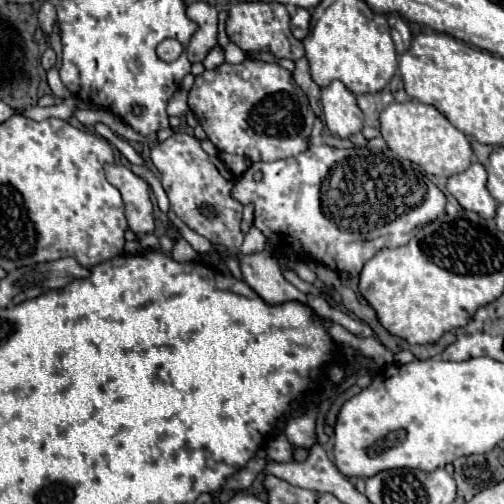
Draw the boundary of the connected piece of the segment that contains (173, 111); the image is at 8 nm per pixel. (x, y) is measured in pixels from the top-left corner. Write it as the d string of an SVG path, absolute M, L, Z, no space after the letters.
M179 88L173 98L169 100L169 106L167 106L167 114L169 116L183 116L187 112L187 90Z

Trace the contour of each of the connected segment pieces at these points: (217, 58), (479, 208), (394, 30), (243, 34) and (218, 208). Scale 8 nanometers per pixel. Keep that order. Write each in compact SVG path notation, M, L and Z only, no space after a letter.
M217 45L213 49L210 50L205 60L203 61L203 65L205 69L212 70L217 66L220 66L225 61L225 56L222 48Z
M471 162L471 166L447 180L447 190L457 198L465 210L473 210L483 218L493 218L497 200L487 190L487 172L481 162Z
M389 12L387 22L391 26L391 36L393 36L393 42L397 46L397 54L405 52L405 48L409 48L409 40L411 40L411 30L409 30L405 18L397 12Z
M235 2L227 12L225 32L227 32L229 40L235 42L243 52L267 50L267 52L273 52L279 58L289 58L289 60L299 60L305 54L301 40L291 36L289 12L279 2L271 2L271 4L265 4L265 2Z
M175 132L165 142L153 146L151 162L159 170L159 180L169 196L171 210L177 214L177 218L183 220L197 234L205 236L209 242L239 250L245 238L245 232L241 230L243 204L231 196L233 180L221 176L221 172L209 160L209 154L201 148L199 140L185 132Z

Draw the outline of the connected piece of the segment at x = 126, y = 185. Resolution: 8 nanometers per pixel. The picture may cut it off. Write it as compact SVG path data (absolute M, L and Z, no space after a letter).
M107 164L105 166L107 180L119 188L123 202L125 202L125 218L129 230L137 236L151 234L155 228L153 222L153 202L151 202L151 188L145 180L131 172L129 166L123 164Z

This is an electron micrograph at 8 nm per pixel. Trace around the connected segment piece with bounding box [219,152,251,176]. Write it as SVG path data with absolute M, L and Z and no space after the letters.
M221 152L219 158L223 160L223 164L225 164L225 166L235 174L235 176L241 176L241 174L251 166L251 162L249 162L247 156L235 156L235 154Z

